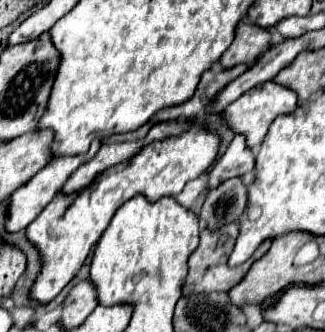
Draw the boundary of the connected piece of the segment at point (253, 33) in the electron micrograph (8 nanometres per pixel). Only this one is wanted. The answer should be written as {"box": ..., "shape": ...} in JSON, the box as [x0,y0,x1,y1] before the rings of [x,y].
{"box":[219,21,271,69],"shape":[[[241,21],[235,27],[235,41],[223,53],[219,63],[223,69],[231,69],[239,63],[253,63],[255,57],[259,57],[259,53],[263,53],[269,47],[269,41],[271,41],[269,31]]]}

